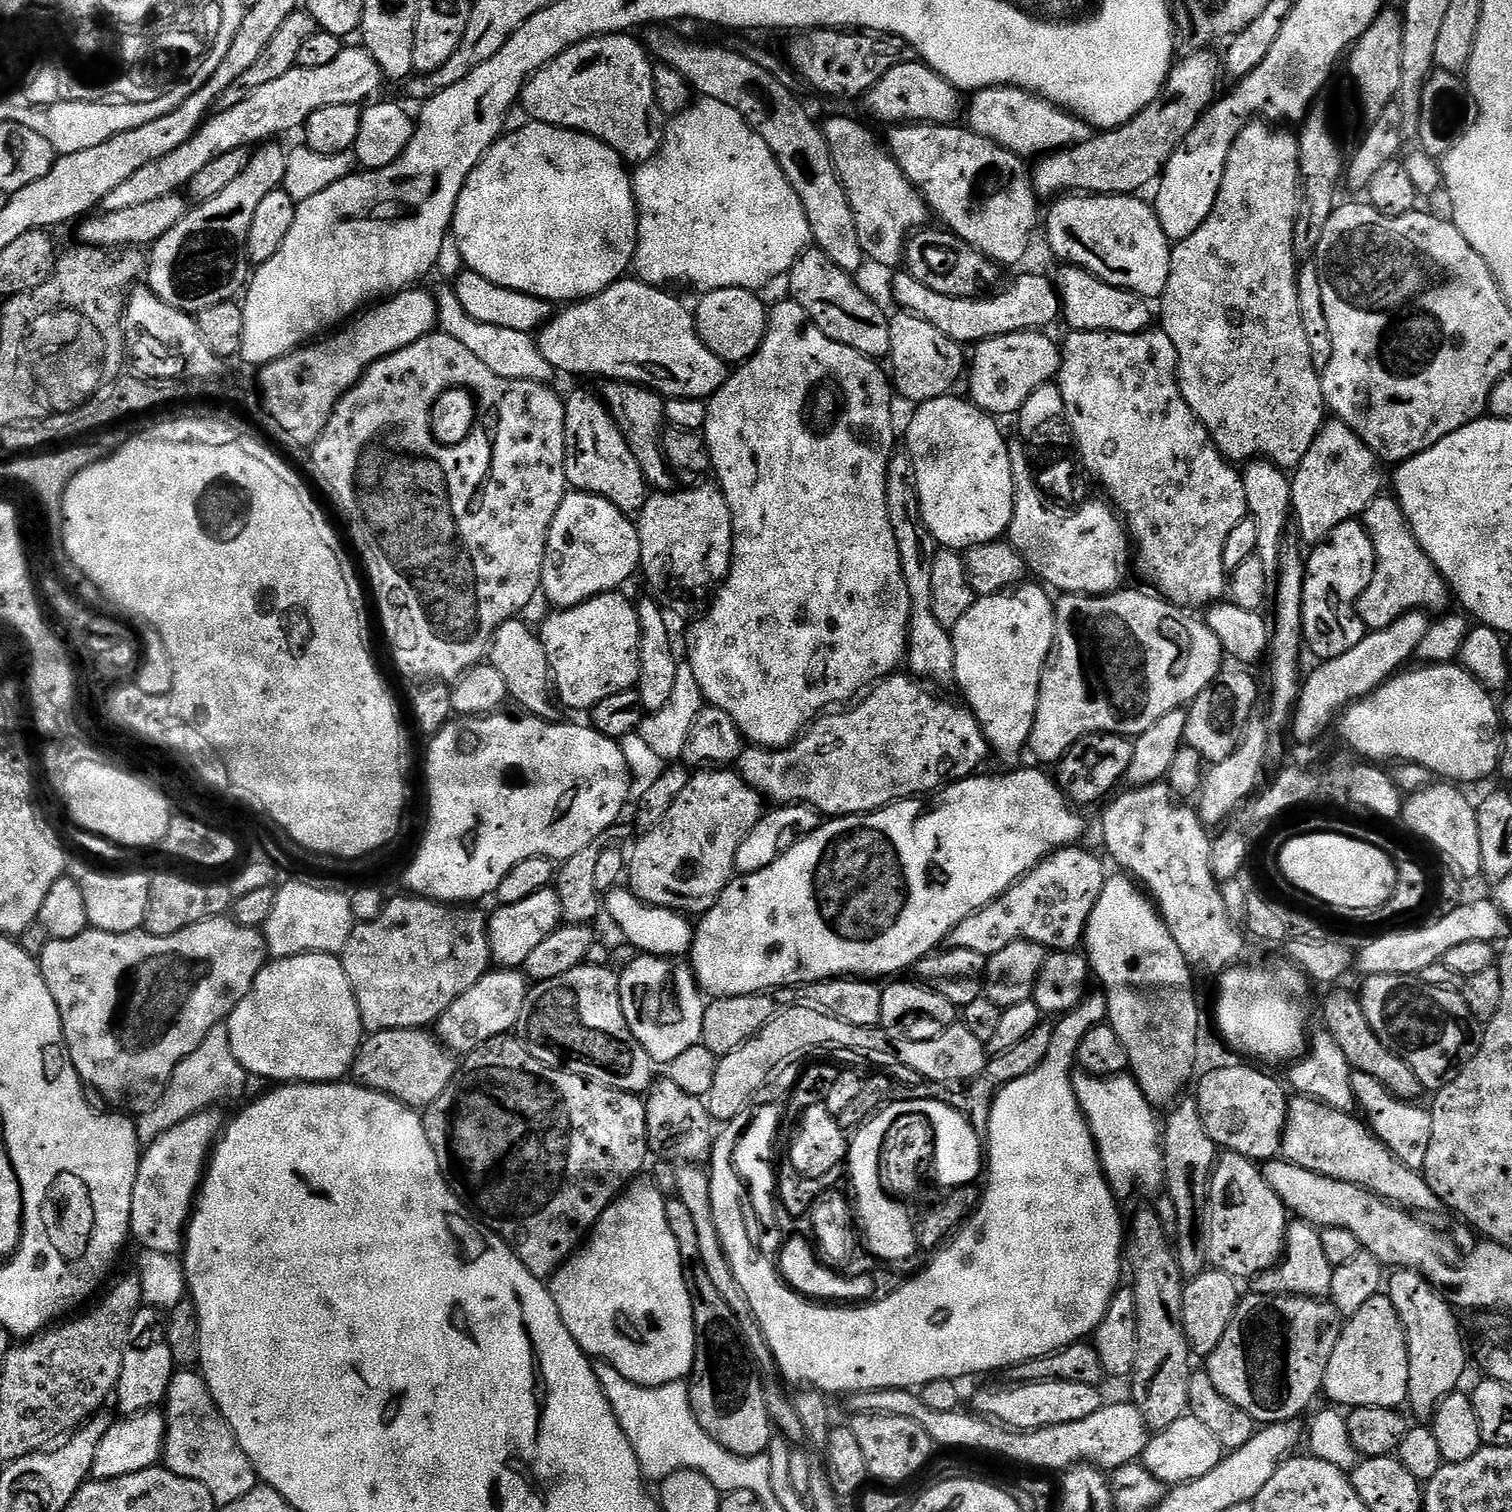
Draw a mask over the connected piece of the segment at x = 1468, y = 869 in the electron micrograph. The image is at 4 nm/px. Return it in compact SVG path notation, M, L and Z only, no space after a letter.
M1433 782L1428 788L1411 793L1402 804L1402 824L1426 843L1433 844L1461 877L1479 877L1482 848L1478 838L1478 818L1473 801L1468 801L1459 790L1448 782Z

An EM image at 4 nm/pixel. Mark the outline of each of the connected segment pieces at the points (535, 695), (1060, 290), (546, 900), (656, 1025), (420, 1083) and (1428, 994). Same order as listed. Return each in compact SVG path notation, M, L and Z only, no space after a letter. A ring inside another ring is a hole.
M513 618L496 628L496 632L492 635L487 659L494 666L494 670L502 674L509 697L513 701L516 699L524 707L521 709L527 715L539 716L541 720L555 721L557 719L557 705L554 703L554 692L550 687L546 650L542 646L539 635L525 624L523 619Z
M1060 266L1057 270L1056 276L1054 275L1054 283L1056 286L1056 293L1060 296L1060 311L1062 313L1063 323L1068 323L1067 326L1073 332L1117 332L1118 334L1134 334L1135 332L1147 332L1149 331L1151 322L1154 320L1154 312L1148 309L1149 301L1145 297L1137 296L1135 292L1127 292L1125 288L1115 288L1106 283L1105 280L1100 280L1097 276L1093 276L1091 272L1085 270L1085 268L1078 268L1075 266Z
M549 886L530 894L522 902L502 904L495 909L496 913L488 916L488 941L492 951L492 964L504 970L523 969L526 958L556 928L561 927L560 903L555 887Z
M647 954L635 958L619 973L622 1014L626 1014L634 1038L642 1042L650 1058L657 1065L667 1066L678 1054L701 1043L706 1000L691 967L672 969L667 959Z
M399 1028L365 1035L350 1076L362 1088L381 1092L413 1110L426 1110L450 1086L457 1067L457 1057L431 1031Z
M1378 974L1363 977L1362 983L1358 995L1370 1030L1378 1034L1382 1046L1398 1054L1418 1074L1421 1089L1429 1088L1429 1093L1435 1094L1454 1082L1474 1051L1474 1021L1463 995L1426 986L1415 976Z

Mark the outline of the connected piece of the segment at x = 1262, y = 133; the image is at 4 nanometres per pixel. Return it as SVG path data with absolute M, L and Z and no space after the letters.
M1253 118L1244 125L1243 130L1234 138L1230 146L1230 154L1226 158L1226 166L1222 174L1222 182L1218 190L1218 198L1202 226L1190 234L1190 238L1179 241L1172 248L1170 258L1170 274L1166 282L1166 290L1159 297L1158 324L1164 333L1174 342L1176 351L1176 381L1180 384L1180 393L1190 410L1202 422L1202 426L1210 434L1216 448L1229 462L1251 462L1257 458L1269 460L1276 467L1295 470L1306 450L1310 448L1320 427L1326 422L1326 405L1324 391L1320 385L1321 373L1312 361L1310 337L1304 331L1304 323L1300 317L1300 286L1298 283L1298 258L1292 252L1294 240L1294 218L1296 202L1300 190L1300 141L1295 131L1287 132L1287 127L1277 126L1263 118Z

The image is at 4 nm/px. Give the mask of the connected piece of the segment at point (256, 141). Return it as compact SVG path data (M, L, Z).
M362 46L341 47L338 58L334 58L334 62L329 62L326 66L292 68L275 82L258 86L258 90L254 90L254 94L250 94L246 102L238 102L238 106L222 108L209 115L197 132L186 142L182 142L182 146L178 146L178 150L142 166L142 170L137 170L130 178L126 178L126 182L121 182L115 190L110 190L102 205L103 211L127 210L130 206L143 206L146 202L155 202L157 198L179 193L187 187L194 174L198 174L202 166L218 158L218 154L256 146L276 138L279 132L299 129L306 118L310 118L314 110L322 110L322 106L363 105L375 97L372 95L379 90L380 84L382 85L382 77L378 62L374 62L372 55Z

